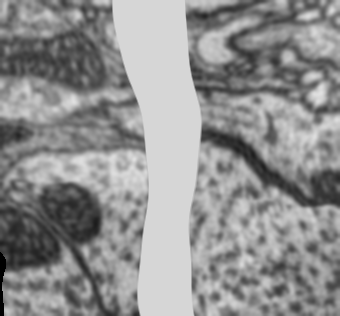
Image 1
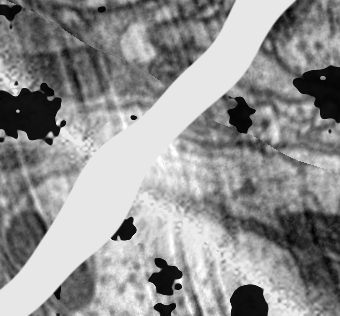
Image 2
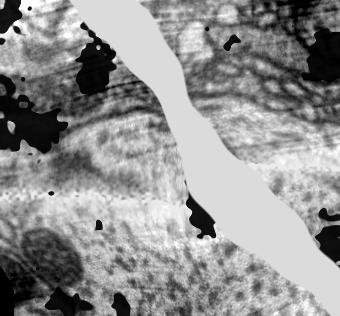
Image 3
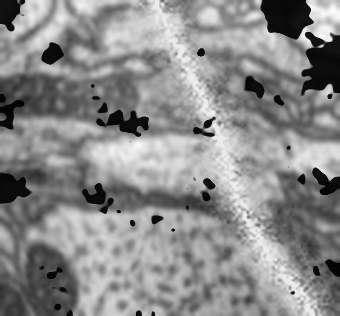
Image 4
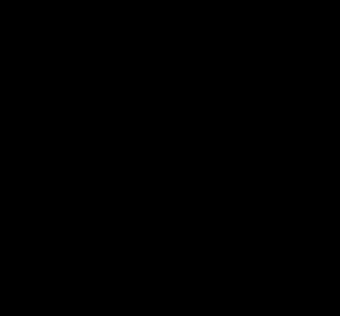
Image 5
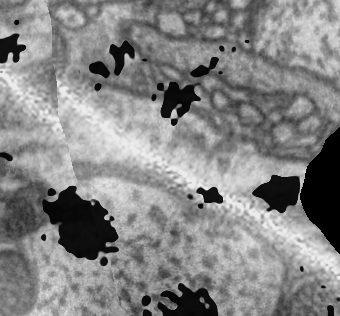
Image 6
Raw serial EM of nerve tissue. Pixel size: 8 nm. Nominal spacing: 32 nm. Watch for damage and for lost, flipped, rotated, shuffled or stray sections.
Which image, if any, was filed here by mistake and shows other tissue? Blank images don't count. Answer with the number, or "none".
none

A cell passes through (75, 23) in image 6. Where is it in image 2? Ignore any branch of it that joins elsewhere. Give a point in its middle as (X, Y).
(70, 18)

